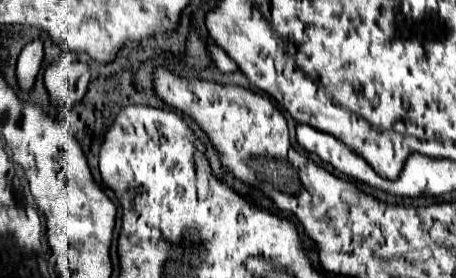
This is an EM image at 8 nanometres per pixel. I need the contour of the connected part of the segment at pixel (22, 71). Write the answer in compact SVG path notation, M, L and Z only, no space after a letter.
M34 39L32 43L28 43L20 57L18 57L18 65L16 65L16 79L18 79L18 85L22 91L30 91L34 81L36 81L36 75L40 71L40 65L42 65L42 41L40 39Z

